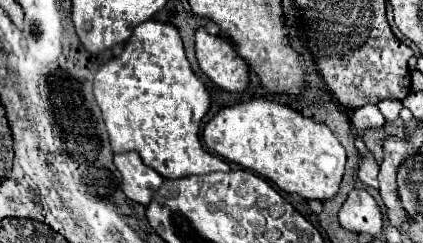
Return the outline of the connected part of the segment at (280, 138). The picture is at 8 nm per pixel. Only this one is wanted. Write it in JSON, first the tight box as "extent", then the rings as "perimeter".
{"extent":[202,98,346,200],"perimeter":[[[252,98],[248,102],[224,106],[204,126],[202,138],[210,152],[268,178],[284,192],[296,192],[308,200],[332,198],[344,174],[346,150],[332,130],[268,98]]]}

